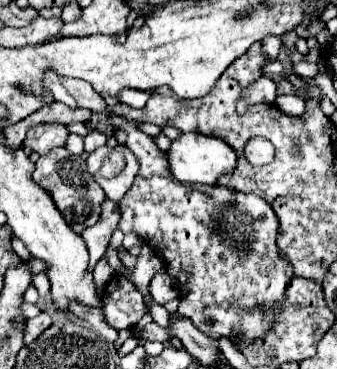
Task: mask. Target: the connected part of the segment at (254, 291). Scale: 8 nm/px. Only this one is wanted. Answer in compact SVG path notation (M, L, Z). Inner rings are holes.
M52 72L44 74L44 82L48 82L48 92L56 102L106 112L110 126L128 132L126 146L140 162L140 170L120 202L118 226L124 234L136 232L148 246L160 252L166 262L166 272L176 278L180 286L178 314L210 338L234 338L242 334L242 340L250 344L254 338L264 336L272 328L278 304L294 276L288 258L276 246L278 218L270 206L254 194L222 186L176 182L168 170L164 152L154 144L152 136L142 134L136 122L110 116L108 104L88 82L60 78ZM258 306L266 306L266 312L260 312Z

